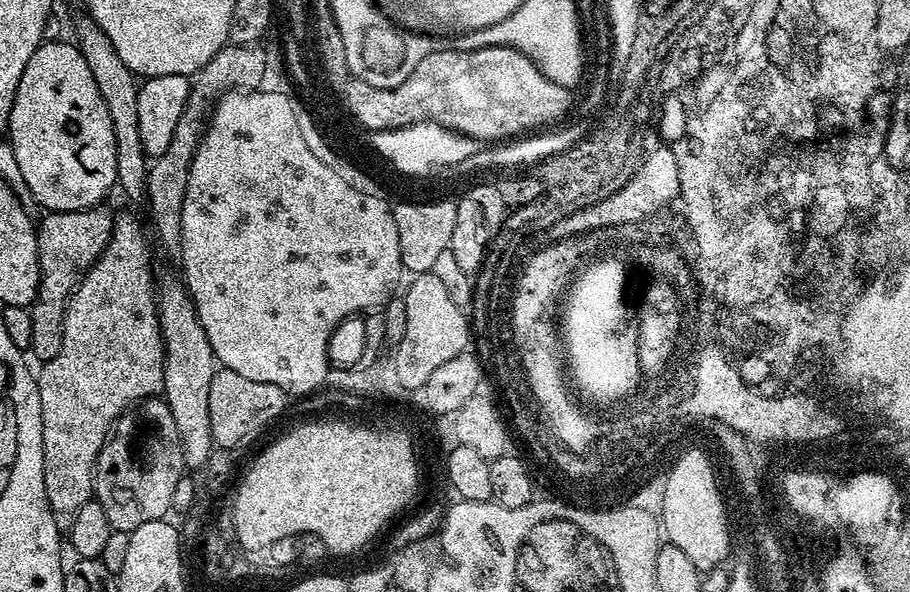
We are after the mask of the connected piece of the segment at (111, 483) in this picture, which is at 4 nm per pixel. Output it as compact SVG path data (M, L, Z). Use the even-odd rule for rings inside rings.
M149 398L129 407L104 441L96 459L94 498L106 510L113 530L129 533L172 512L174 490L185 475L178 422L174 422L174 414L163 398Z

